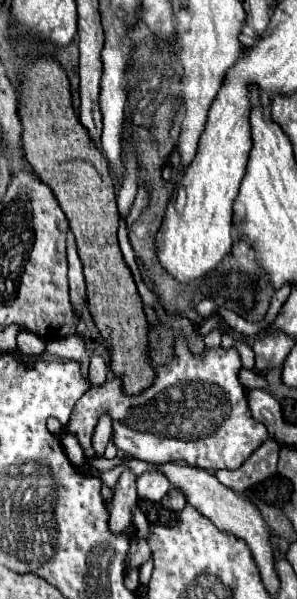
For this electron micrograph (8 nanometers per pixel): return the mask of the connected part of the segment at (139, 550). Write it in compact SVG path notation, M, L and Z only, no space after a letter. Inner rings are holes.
M134 538L134 540L132 540L132 548L130 548L130 552L128 552L128 566L130 566L130 568L138 568L138 566L142 566L142 562L148 560L148 558L150 558L150 548L148 548L148 544L146 544L144 540L140 540L140 538Z

